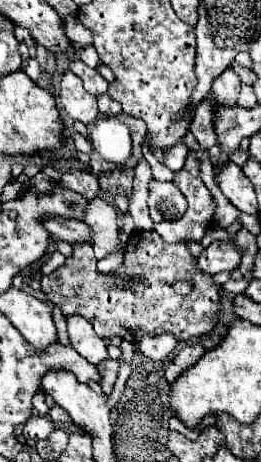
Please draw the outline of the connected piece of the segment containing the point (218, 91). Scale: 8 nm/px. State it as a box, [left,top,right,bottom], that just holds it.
[213,68,239,106]

